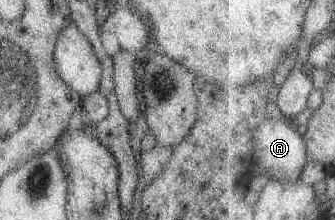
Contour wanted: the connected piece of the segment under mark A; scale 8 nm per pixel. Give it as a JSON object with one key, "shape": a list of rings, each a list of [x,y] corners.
{"shape":[[[288,119],[268,120],[260,124],[254,130],[252,144],[254,144],[255,163],[260,164],[261,168],[273,174],[269,179],[298,180],[302,176],[302,170],[308,161],[307,144],[304,142],[303,136],[298,134],[295,124]]]}

